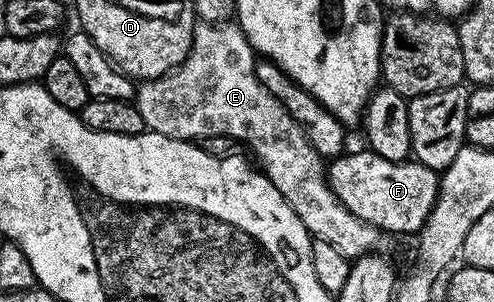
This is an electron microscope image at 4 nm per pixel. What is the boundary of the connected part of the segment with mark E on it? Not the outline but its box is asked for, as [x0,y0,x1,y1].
[136,22,380,260]

